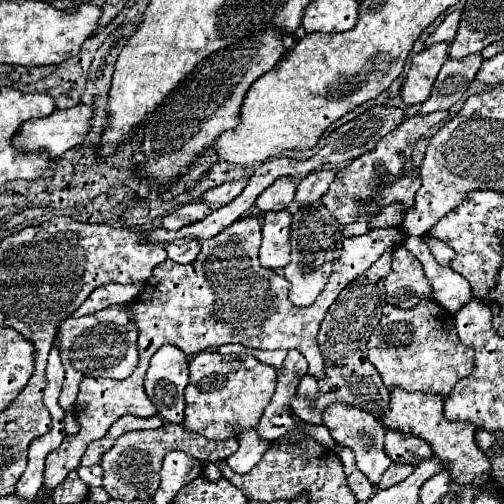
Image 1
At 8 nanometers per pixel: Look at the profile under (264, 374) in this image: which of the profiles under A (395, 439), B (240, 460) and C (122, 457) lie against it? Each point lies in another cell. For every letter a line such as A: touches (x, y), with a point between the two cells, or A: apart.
A: apart
B: touches (245, 429)
C: touches (204, 436)

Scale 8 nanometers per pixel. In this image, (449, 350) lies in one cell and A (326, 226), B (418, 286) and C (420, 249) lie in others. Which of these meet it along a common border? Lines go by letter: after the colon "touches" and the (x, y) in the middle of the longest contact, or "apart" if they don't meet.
A: apart
B: touches (411, 307)
C: touches (444, 307)

